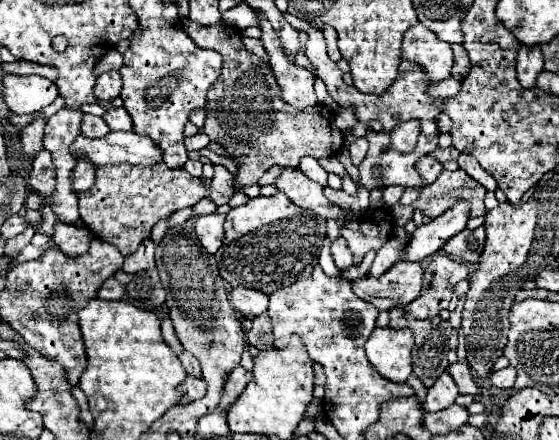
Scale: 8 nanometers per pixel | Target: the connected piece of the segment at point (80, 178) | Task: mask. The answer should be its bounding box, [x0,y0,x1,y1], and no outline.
[73,161,97,191]

